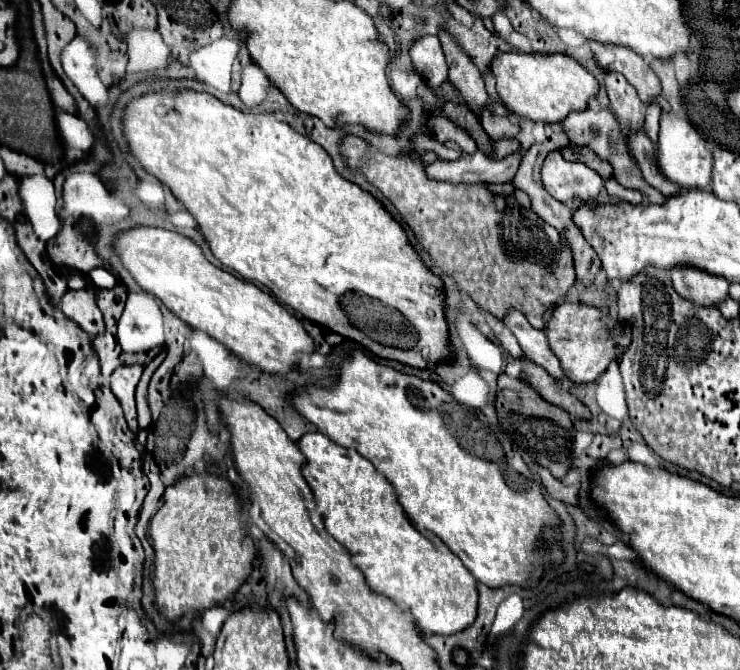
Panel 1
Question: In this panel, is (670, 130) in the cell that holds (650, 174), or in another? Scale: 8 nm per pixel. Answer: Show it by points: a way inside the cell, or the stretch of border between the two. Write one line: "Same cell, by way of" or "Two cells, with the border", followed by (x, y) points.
Two cells, with the border (656, 143), (656, 169), (658, 169), (660, 175), (664, 177), (666, 181), (672, 182), (672, 185), (679, 185), (682, 189)

